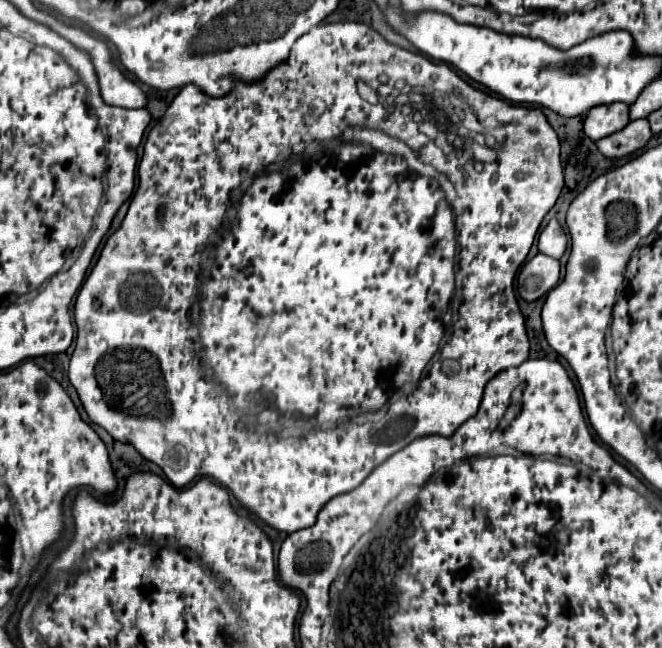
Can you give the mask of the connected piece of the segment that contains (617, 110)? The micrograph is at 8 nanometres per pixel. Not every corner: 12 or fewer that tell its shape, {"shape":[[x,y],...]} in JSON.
{"shape":[[593,106],[583,132],[597,142],[629,124],[629,106]]}

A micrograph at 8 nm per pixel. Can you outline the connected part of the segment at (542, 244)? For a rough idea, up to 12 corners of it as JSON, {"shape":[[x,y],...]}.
{"shape":[[551,218],[539,234],[539,252],[561,258],[567,250],[565,230]]}

